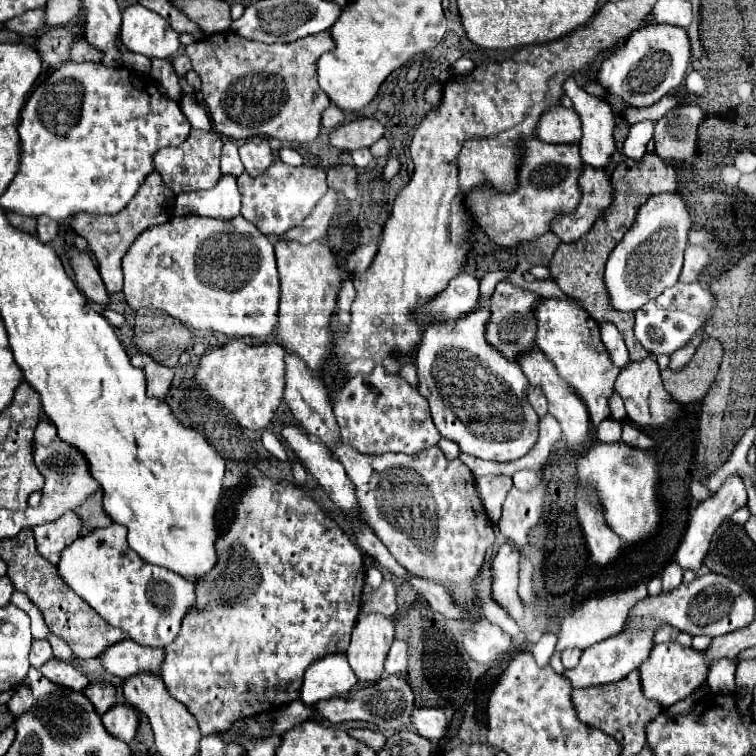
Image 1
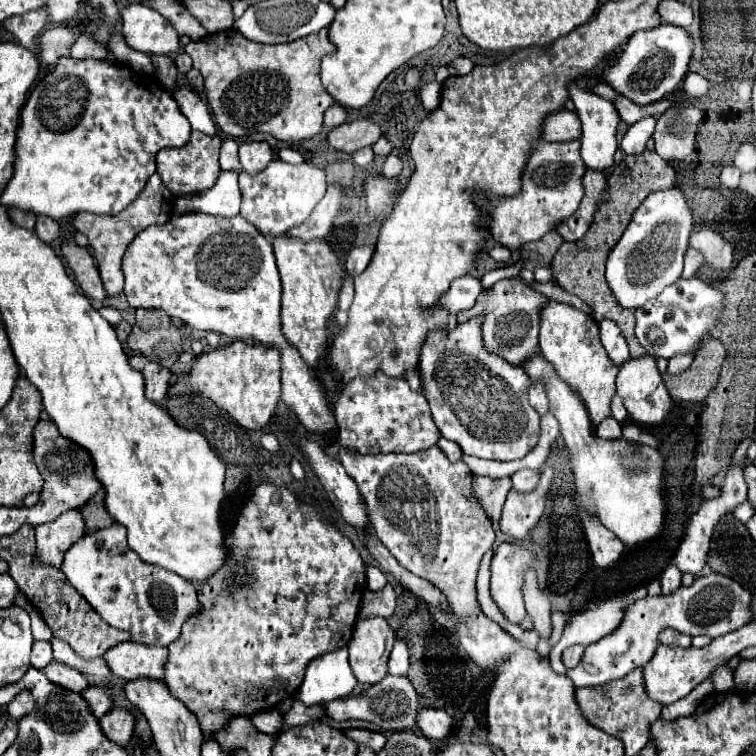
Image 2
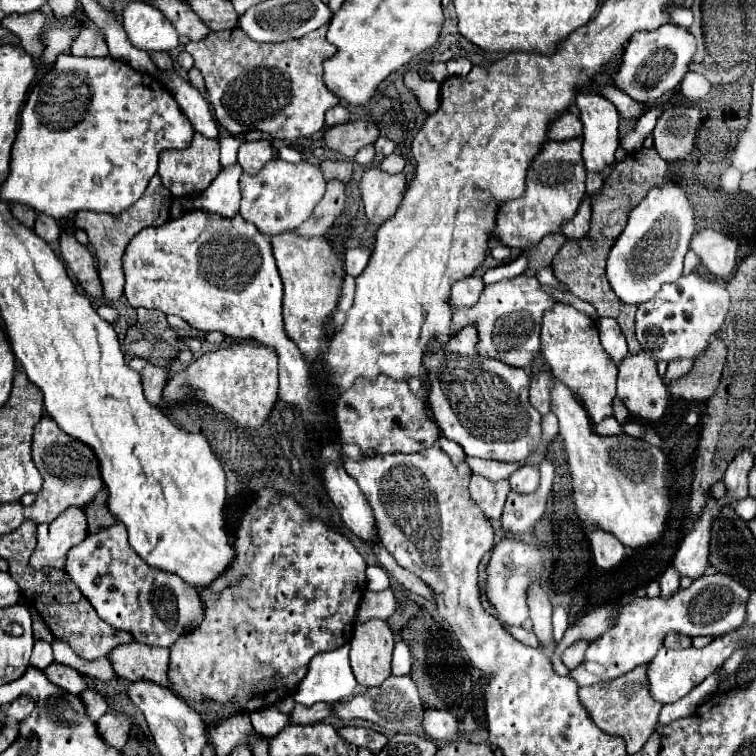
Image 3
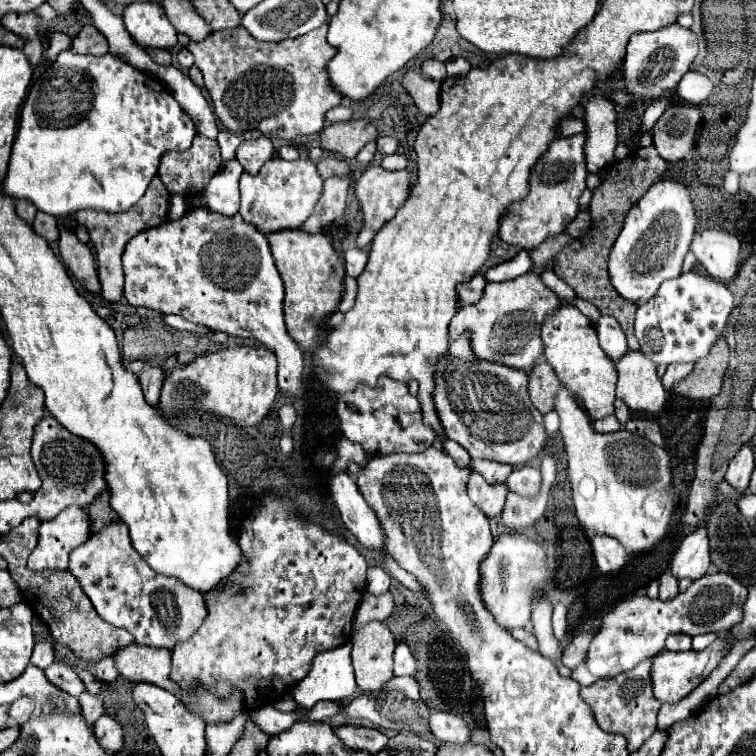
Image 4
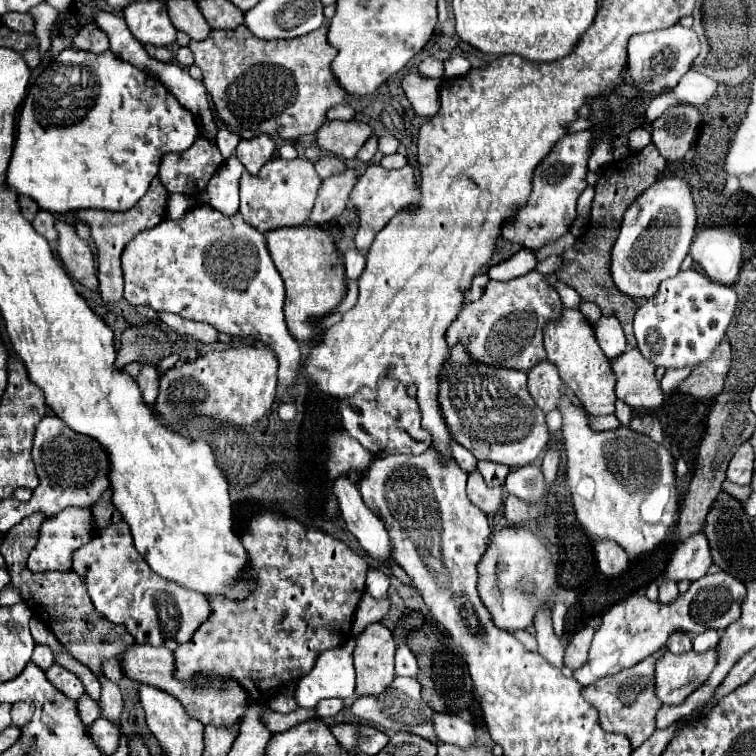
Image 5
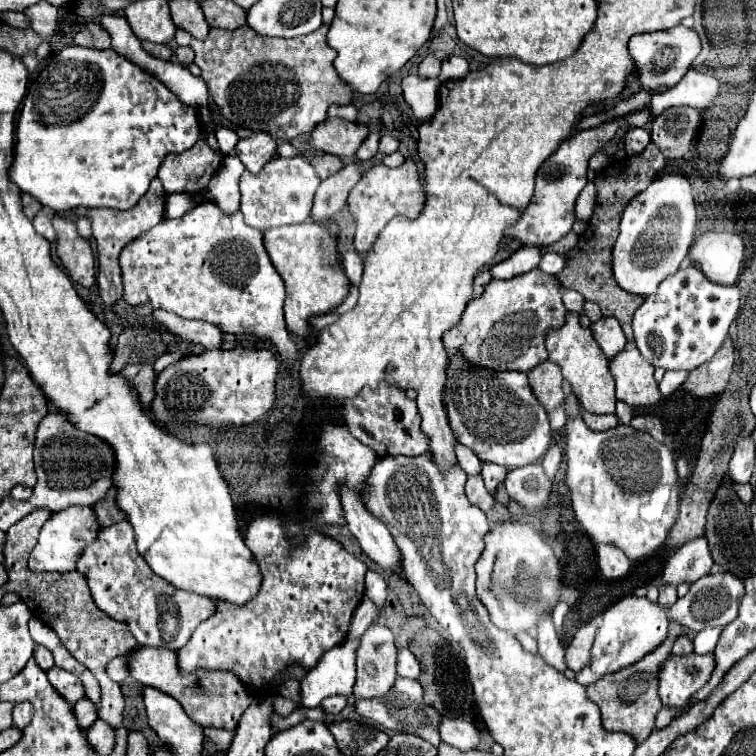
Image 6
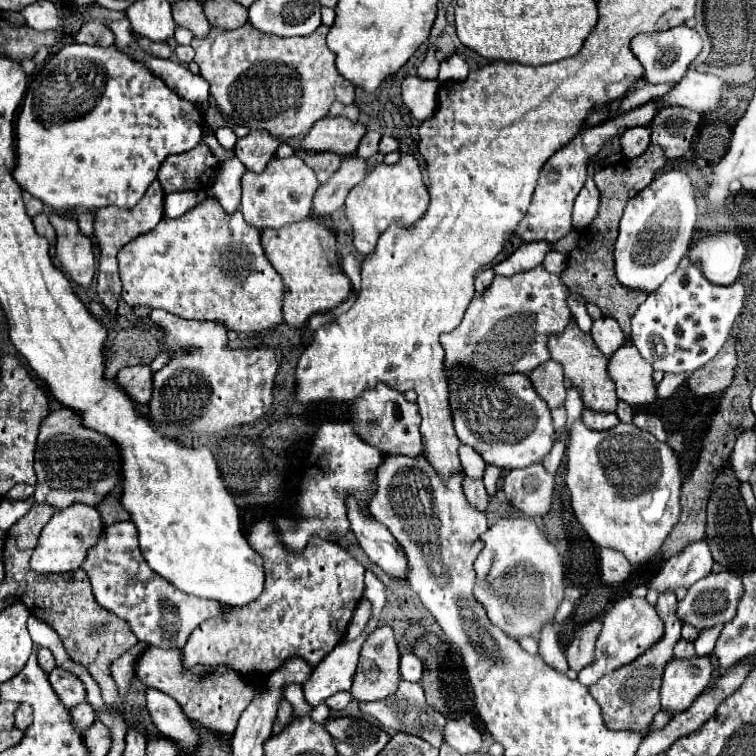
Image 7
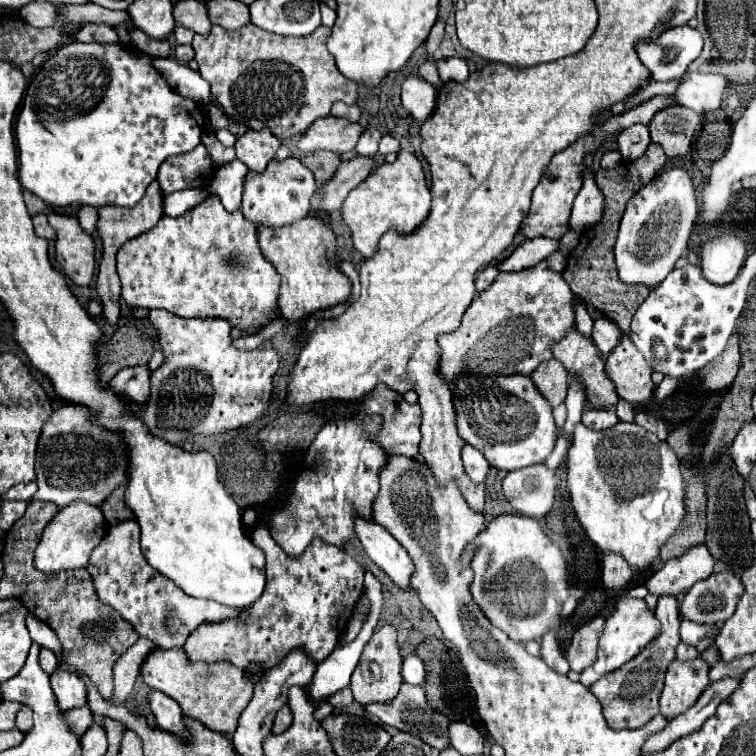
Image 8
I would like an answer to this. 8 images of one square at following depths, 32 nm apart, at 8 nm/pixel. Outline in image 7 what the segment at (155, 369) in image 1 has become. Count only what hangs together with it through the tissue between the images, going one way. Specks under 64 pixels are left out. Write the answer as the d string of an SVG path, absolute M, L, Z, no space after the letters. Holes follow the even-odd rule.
M128 366L118 372L114 380L134 402L146 406L152 398L152 370L150 366Z

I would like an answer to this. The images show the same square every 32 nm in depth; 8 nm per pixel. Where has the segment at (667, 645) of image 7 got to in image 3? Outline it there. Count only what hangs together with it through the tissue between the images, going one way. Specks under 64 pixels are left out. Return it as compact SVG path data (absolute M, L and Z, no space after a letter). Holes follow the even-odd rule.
M670 566L660 578L660 596L662 598L674 596L678 592L678 582L680 582L680 576L676 576L676 570L672 570ZM640 664L624 676L578 690L580 702L584 702L586 710L592 714L592 720L596 722L596 726L608 734L622 736L626 740L628 754L638 752L644 746L644 742L652 736L652 732L656 730L658 712L662 708L662 704L656 702L650 694L646 670L648 670L648 664Z

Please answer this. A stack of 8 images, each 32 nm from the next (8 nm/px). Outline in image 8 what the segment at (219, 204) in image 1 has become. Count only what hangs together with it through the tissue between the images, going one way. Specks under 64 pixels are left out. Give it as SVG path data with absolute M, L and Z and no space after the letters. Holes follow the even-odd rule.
M234 160L228 166L214 172L212 182L210 182L210 192L220 196L220 200L222 200L222 192L228 198L232 198L232 200L222 200L222 204L228 212L240 210L240 202L242 202L240 198L244 192L246 176L248 176L248 166L244 166L240 160Z

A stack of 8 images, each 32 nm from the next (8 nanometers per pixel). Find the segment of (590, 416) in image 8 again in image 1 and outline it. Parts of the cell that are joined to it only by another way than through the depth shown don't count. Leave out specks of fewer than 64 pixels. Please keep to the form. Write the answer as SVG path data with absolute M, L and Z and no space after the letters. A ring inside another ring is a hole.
M606 418L604 422L600 422L600 426L596 428L596 436L602 442L618 442L622 434L622 424L616 422L614 418Z

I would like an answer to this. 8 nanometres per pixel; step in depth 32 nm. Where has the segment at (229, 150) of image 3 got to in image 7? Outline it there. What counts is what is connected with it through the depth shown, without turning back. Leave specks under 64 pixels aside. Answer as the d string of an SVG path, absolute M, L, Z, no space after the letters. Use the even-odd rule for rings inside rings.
M218 128L216 138L222 142L224 148L234 148L234 144L236 144L236 134L230 128Z

